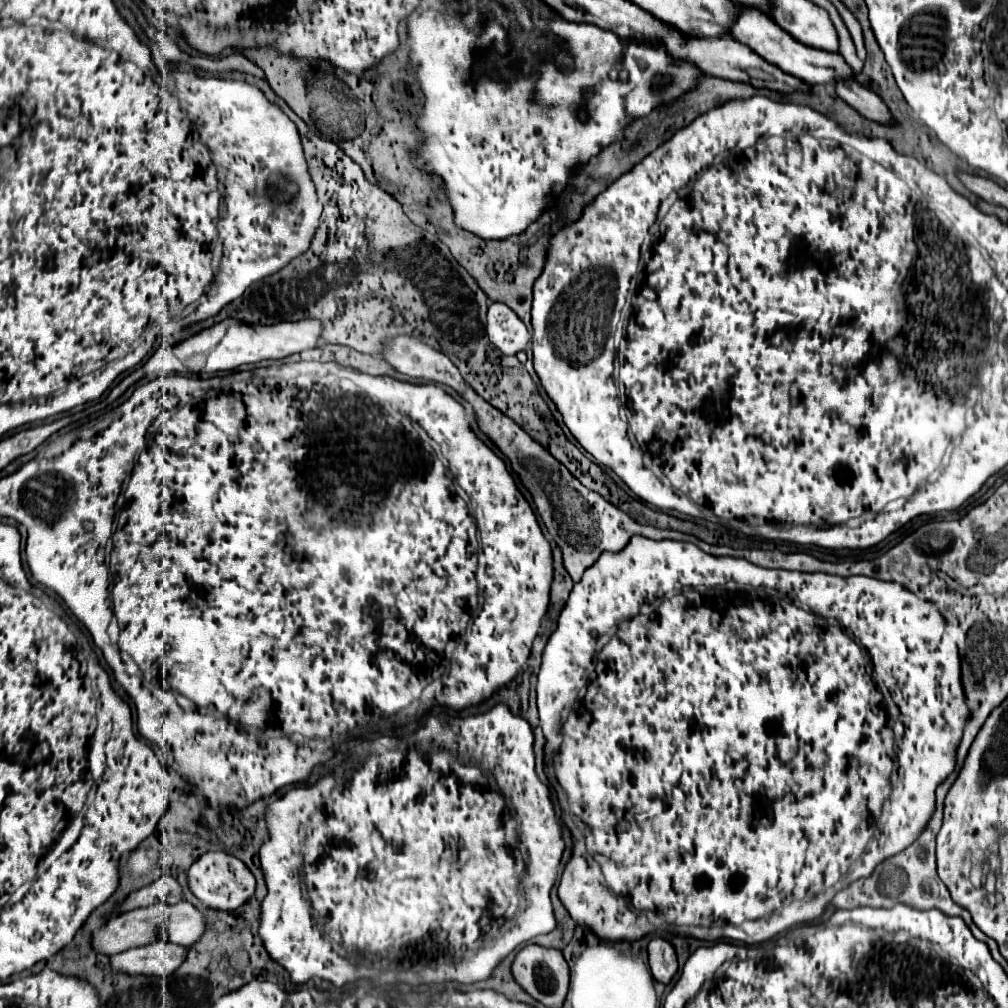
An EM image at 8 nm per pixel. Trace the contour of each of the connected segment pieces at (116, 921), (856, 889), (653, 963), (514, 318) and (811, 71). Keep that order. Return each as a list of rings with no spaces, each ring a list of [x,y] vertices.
[[[156,903],[144,909],[134,909],[134,911],[126,911],[118,917],[114,917],[112,921],[106,923],[106,929],[100,929],[94,935],[94,945],[100,953],[106,955],[116,955],[134,947],[142,947],[142,945],[150,945],[158,939],[162,939],[162,929],[166,929],[166,937],[170,943],[176,945],[192,945],[202,933],[204,933],[204,921],[202,921],[202,911],[196,909],[190,903],[176,903],[176,905],[166,905],[166,903]]]
[[[938,803],[938,809],[936,813],[932,815],[932,819],[928,821],[928,825],[922,829],[922,833],[918,835],[918,839],[906,847],[904,851],[888,857],[886,861],[882,861],[874,873],[866,879],[858,879],[854,883],[850,883],[846,889],[838,891],[836,897],[830,901],[832,907],[836,909],[850,909],[850,907],[860,907],[860,905],[868,905],[868,907],[892,907],[894,903],[906,903],[906,905],[914,905],[916,909],[940,909],[942,913],[946,915],[958,915],[966,921],[966,925],[970,927],[970,931],[974,933],[976,939],[984,941],[984,933],[974,925],[970,913],[956,905],[952,899],[950,899],[950,893],[946,889],[946,885],[938,879],[936,875],[936,857],[934,857],[934,839],[936,839],[936,833],[940,829],[940,823],[942,823],[942,813],[940,813],[940,803]]]
[[[652,939],[648,943],[648,965],[656,981],[660,983],[670,983],[674,973],[678,971],[678,961],[676,961],[676,951],[670,941],[666,939]]]
[[[504,303],[488,307],[488,339],[503,355],[516,355],[530,344],[530,334],[518,315]]]
[[[740,7],[740,15],[734,19],[734,23],[730,25],[728,33],[730,33],[730,37],[734,41],[750,47],[762,59],[766,59],[768,63],[776,65],[784,73],[802,79],[804,83],[832,83],[832,81],[836,81],[836,77],[852,75],[848,65],[844,65],[844,61],[840,61],[838,53],[820,51],[820,49],[814,49],[814,47],[808,47],[808,45],[796,41],[784,29],[776,27],[774,21],[766,13],[754,9],[754,7]]]

